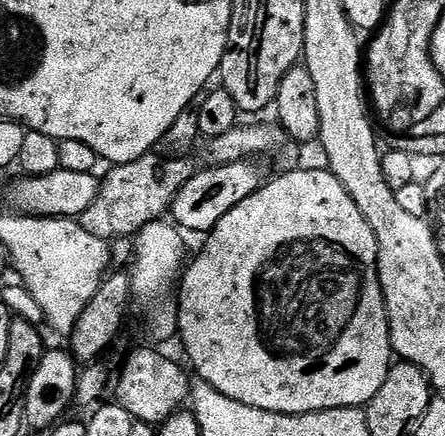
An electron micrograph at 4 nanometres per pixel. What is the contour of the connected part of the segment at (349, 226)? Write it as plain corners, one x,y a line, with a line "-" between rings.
327,169
321,171
292,171
289,175
280,175
277,179
265,182
250,197
246,197
246,201
242,201
234,209
230,209
230,213
226,213
226,217
222,217
222,221
218,221
218,225
207,236
208,244
200,251
200,256
187,264
186,270
182,275
182,282
179,284
178,295
180,291
180,301
178,300
179,310
179,332
178,339
184,342
184,351
188,354
188,359
192,362
192,367
197,371
199,382
208,383
218,393
222,393
228,399
238,401
247,407
253,407
259,411
268,411
271,415
314,415
318,411
329,411
330,409
342,409
343,407
359,407
363,408
374,397
374,393
378,393
378,389
382,389
382,381
386,381
388,376
388,368
393,366
394,352
392,350
392,338
388,335
388,310
384,308
384,294
380,288
380,277
376,266
376,238
370,229
370,225
366,221
366,217
362,217
362,213
358,209
358,205
354,205
354,201
347,198
341,188
338,180

